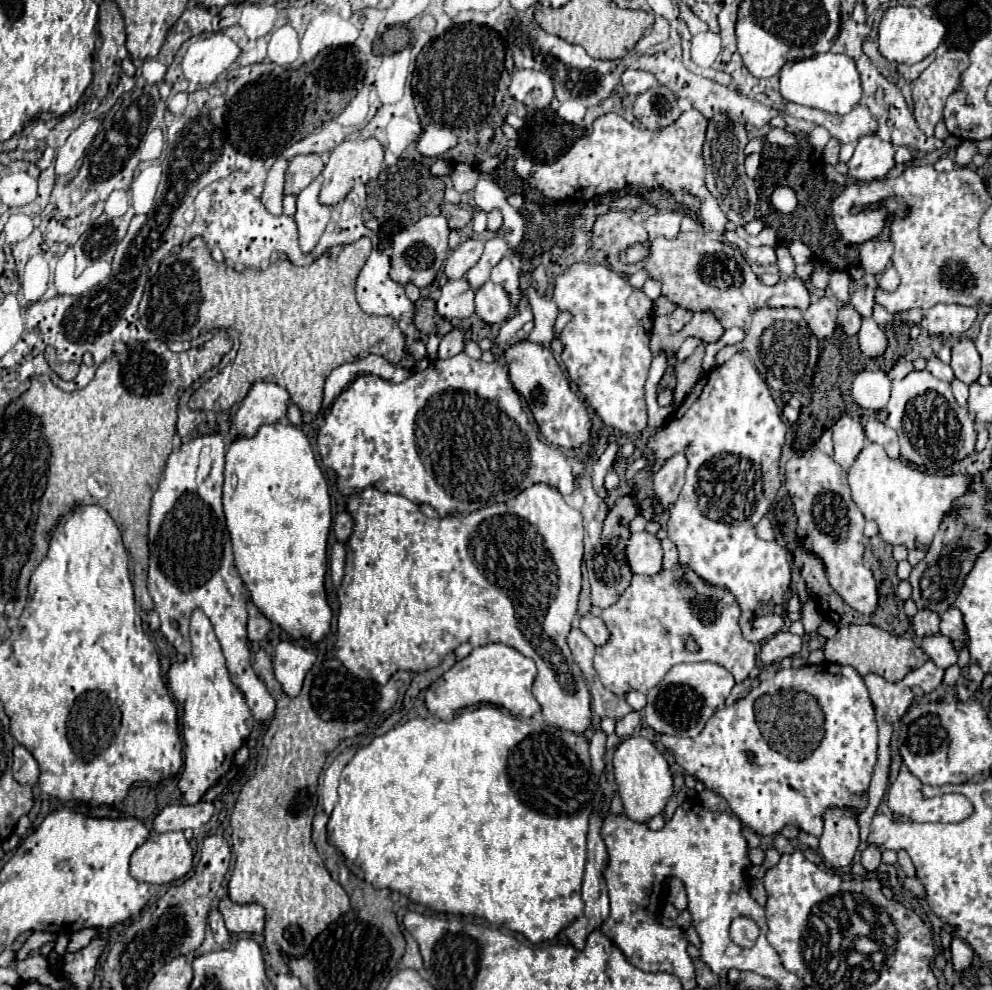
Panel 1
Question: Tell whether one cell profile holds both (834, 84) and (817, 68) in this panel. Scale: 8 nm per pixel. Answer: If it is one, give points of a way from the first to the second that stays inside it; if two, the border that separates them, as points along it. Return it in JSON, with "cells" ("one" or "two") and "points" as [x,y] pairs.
{"cells":"one","points":[[824,76]]}

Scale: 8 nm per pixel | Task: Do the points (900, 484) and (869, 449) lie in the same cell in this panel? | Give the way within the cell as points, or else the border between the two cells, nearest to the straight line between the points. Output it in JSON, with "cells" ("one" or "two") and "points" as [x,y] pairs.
{"cells":"one","points":[[878,483]]}

